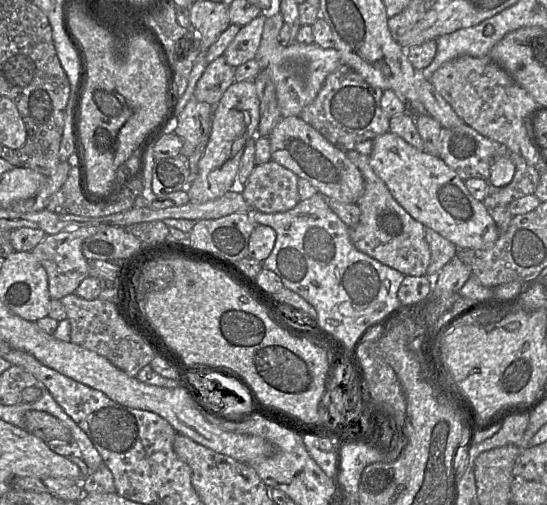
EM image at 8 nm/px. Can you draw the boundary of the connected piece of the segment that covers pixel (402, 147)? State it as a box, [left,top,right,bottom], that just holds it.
[369,131,500,250]

